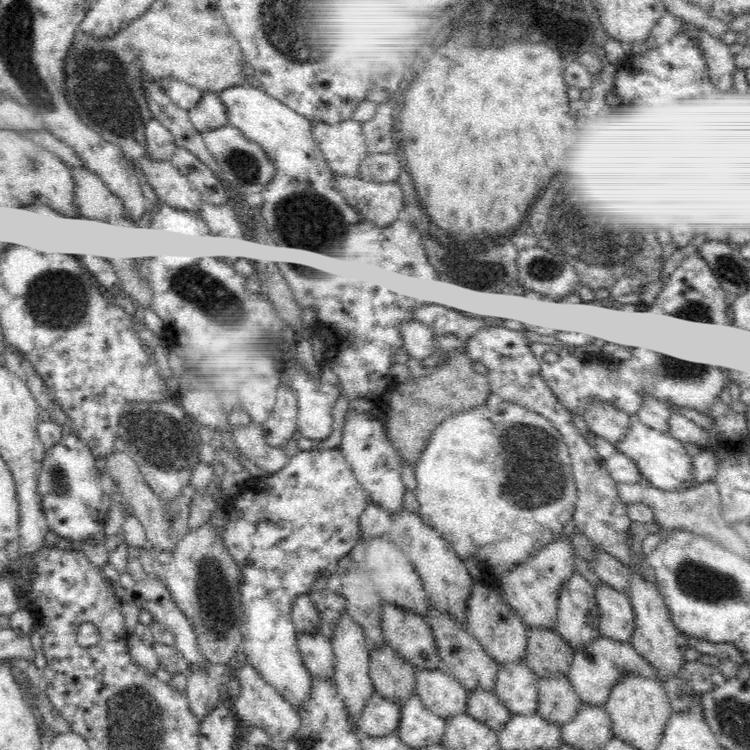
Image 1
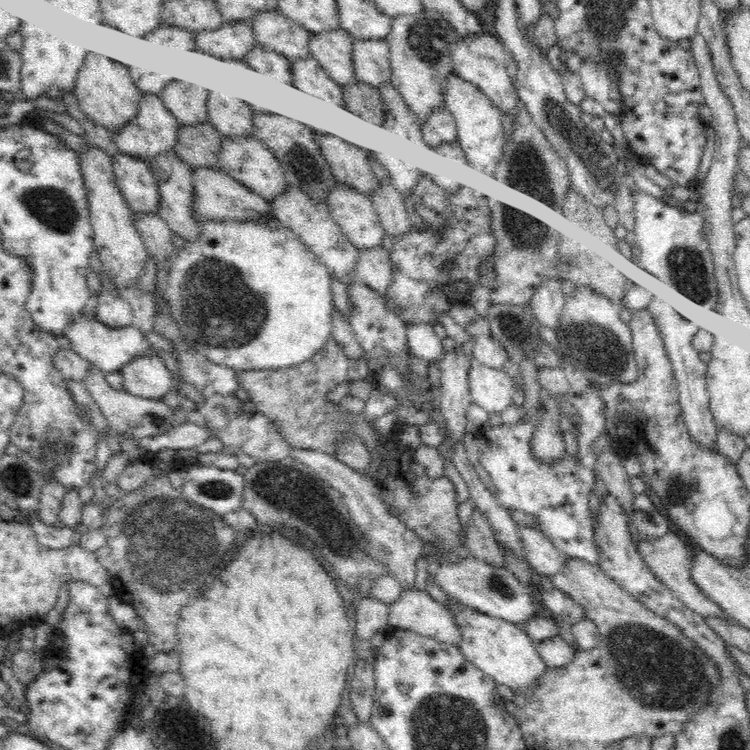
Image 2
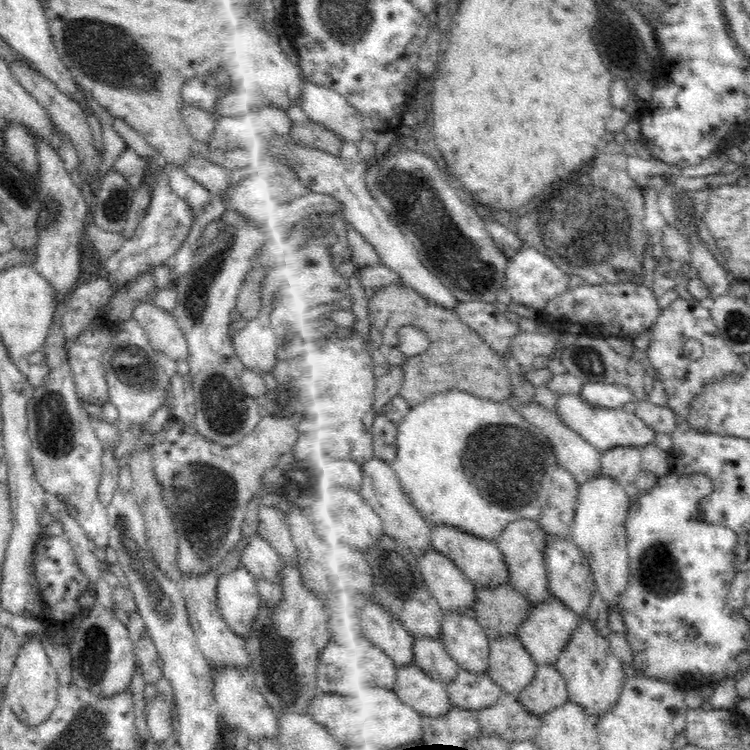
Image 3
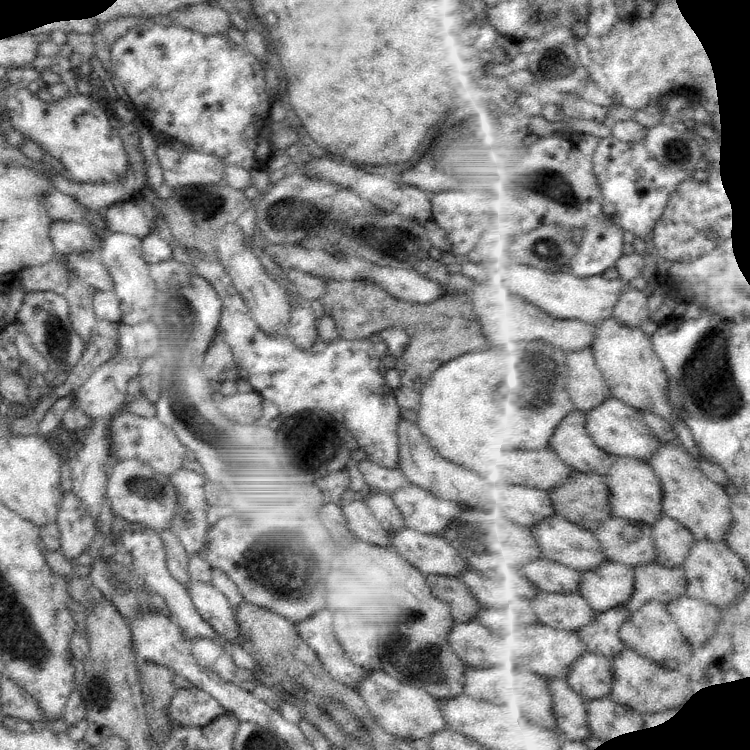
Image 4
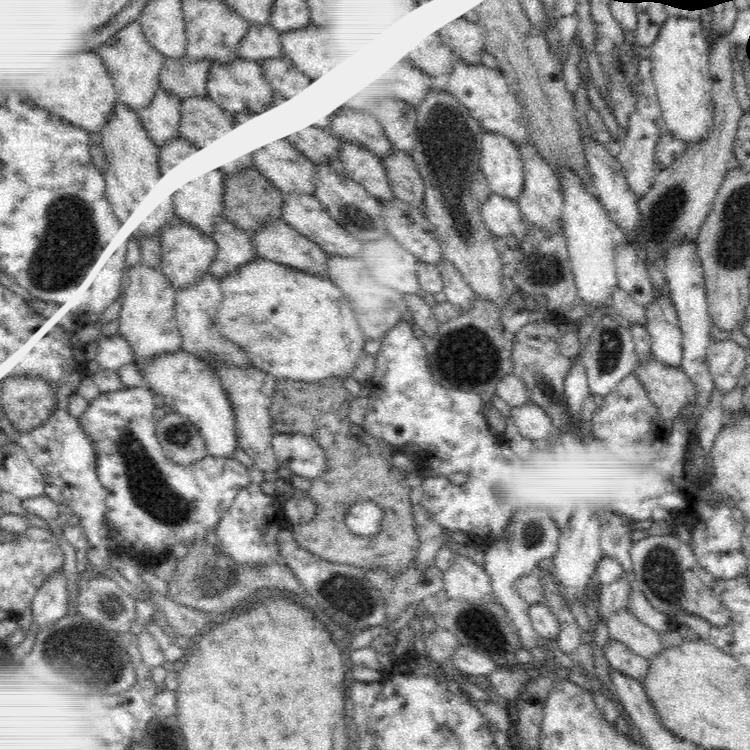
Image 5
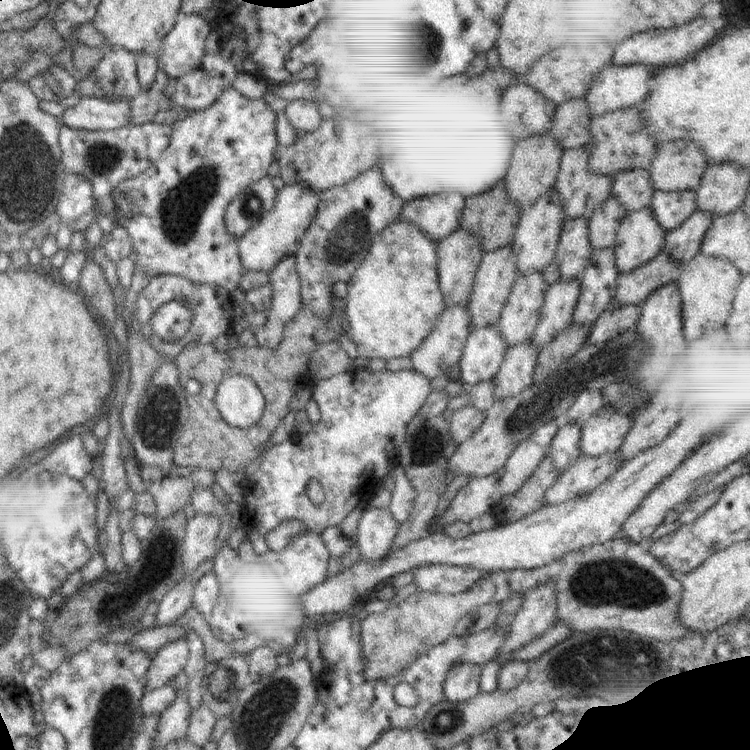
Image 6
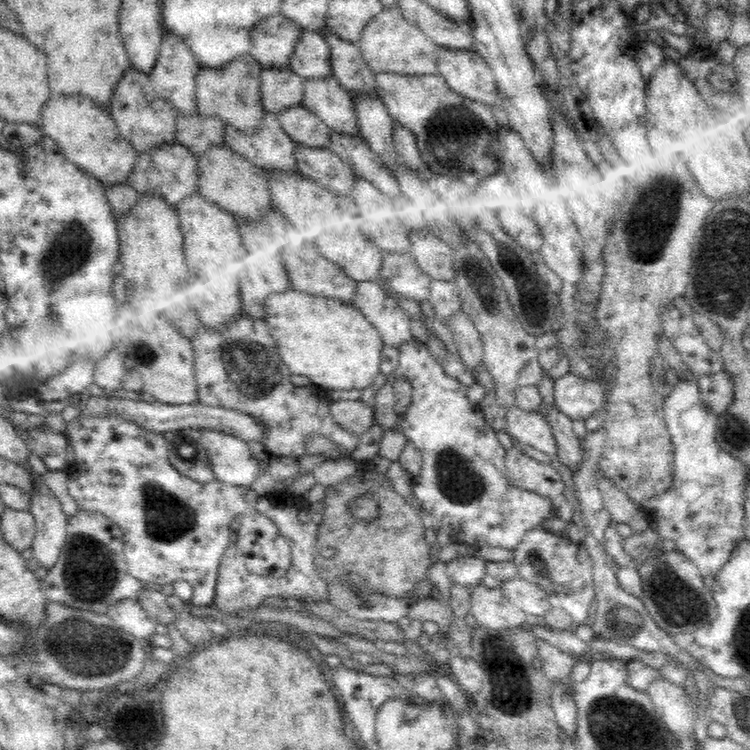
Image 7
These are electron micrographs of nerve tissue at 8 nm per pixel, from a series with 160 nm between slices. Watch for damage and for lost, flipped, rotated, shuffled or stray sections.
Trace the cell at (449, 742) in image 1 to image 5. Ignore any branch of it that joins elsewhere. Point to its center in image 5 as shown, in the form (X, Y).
(286, 81)

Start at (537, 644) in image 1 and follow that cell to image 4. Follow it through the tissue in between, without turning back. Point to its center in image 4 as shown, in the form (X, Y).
(583, 498)

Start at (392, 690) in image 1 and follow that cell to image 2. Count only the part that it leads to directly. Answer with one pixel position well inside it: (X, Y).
(363, 103)

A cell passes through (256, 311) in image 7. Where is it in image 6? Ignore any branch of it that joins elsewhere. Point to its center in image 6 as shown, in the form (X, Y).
(438, 216)

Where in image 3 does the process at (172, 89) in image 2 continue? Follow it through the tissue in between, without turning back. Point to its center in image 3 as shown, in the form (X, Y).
(509, 663)

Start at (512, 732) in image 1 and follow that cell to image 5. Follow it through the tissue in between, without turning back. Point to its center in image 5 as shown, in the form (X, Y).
(240, 87)

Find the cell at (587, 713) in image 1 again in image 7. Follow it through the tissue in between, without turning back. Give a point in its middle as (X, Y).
(169, 171)

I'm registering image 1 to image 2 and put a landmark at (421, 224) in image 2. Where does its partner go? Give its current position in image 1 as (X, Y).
(319, 552)

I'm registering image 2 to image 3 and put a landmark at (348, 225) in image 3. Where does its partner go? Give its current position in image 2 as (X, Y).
(417, 524)

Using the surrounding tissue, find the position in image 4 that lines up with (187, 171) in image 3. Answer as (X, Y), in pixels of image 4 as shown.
(107, 296)

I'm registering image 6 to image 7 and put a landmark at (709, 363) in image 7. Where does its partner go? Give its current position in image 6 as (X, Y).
(487, 681)

